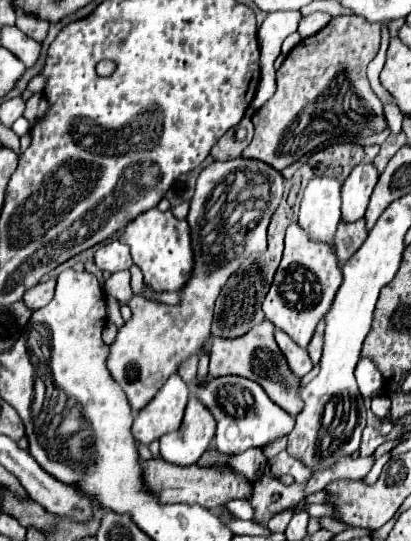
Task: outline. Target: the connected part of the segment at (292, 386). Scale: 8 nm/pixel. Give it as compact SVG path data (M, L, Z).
M264 320L262 324L254 326L244 336L238 336L234 340L224 340L220 336L212 338L212 350L210 350L210 376L244 376L254 382L258 382L272 402L276 402L280 408L284 408L290 416L296 416L302 410L302 398L298 392L300 380L290 372L276 340L274 340L274 326Z

